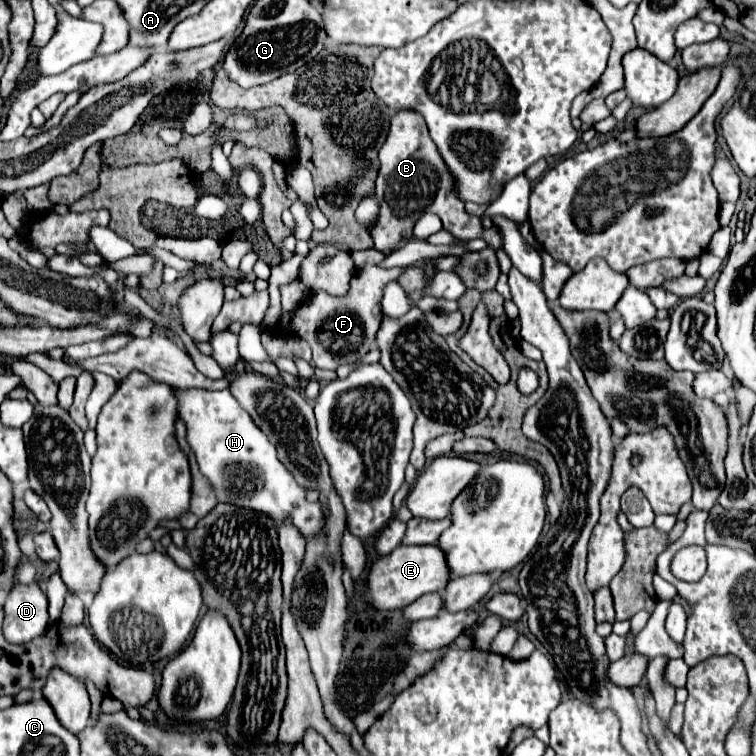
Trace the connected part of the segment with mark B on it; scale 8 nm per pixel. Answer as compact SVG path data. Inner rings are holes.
M396 111L392 115L390 133L380 149L380 177L376 181L376 199L380 201L380 219L370 231L374 245L384 255L390 255L406 239L412 237L414 223L424 213L440 217L446 231L460 239L484 239L492 249L502 249L502 235L496 227L486 229L482 219L468 215L464 201L454 187L454 175L446 171L446 163L426 131L424 119L416 111Z

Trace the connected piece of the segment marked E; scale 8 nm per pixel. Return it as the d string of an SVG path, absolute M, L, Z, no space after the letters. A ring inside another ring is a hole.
M400 545L372 565L366 585L366 601L376 609L404 609L426 593L442 593L448 579L450 571L446 571L446 555L438 551L438 545Z

